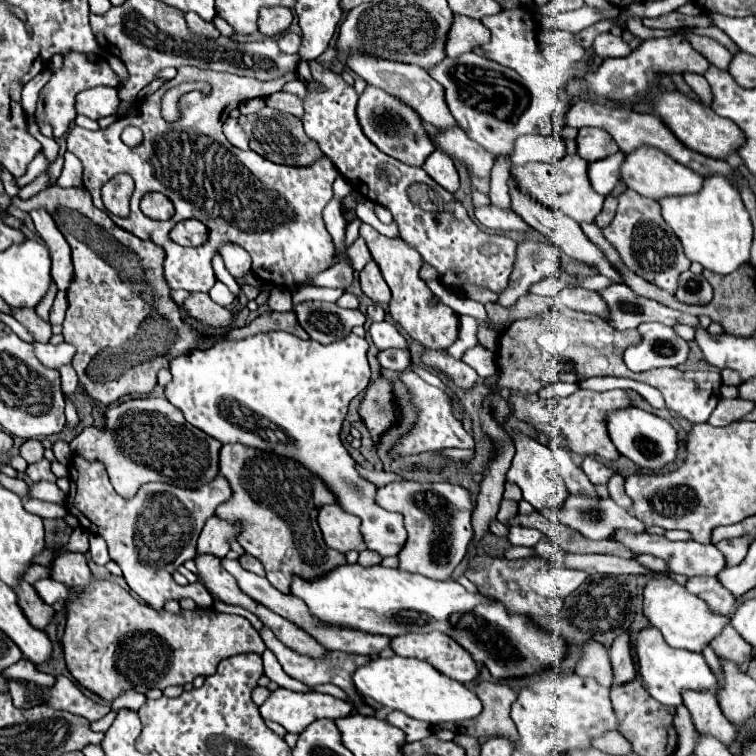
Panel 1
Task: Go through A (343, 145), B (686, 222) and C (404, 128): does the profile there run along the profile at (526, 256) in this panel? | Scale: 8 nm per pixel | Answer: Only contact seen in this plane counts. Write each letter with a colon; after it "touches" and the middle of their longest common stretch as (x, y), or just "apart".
A: touches (511, 270)
B: apart
C: apart

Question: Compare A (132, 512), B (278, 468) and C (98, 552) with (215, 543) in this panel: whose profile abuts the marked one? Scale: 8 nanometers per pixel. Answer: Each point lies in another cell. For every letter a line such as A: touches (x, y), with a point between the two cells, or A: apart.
A: touches (199, 536)
B: touches (229, 523)
C: apart

